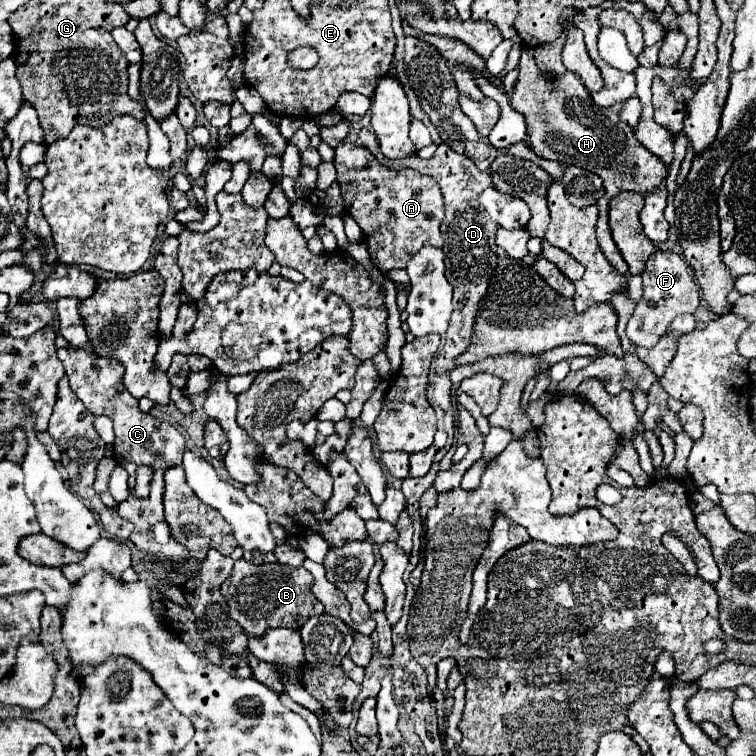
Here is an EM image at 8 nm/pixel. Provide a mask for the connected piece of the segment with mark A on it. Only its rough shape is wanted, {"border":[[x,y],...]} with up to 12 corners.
{"border":[[335,148],[345,208],[388,278],[443,246],[433,178]]}

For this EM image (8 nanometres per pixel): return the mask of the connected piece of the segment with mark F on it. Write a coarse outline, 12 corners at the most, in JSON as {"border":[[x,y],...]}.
{"border":[[657,252],[627,324],[635,346],[655,346],[699,288],[679,254]]}

